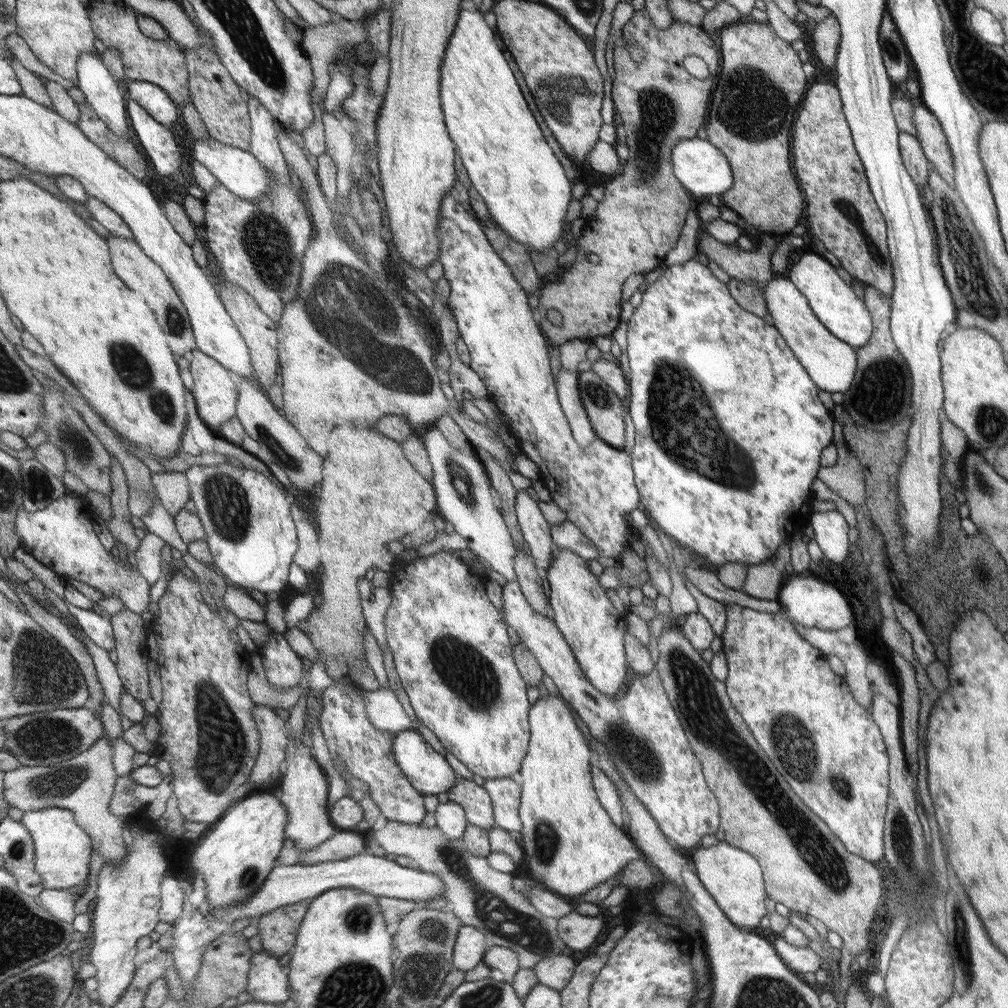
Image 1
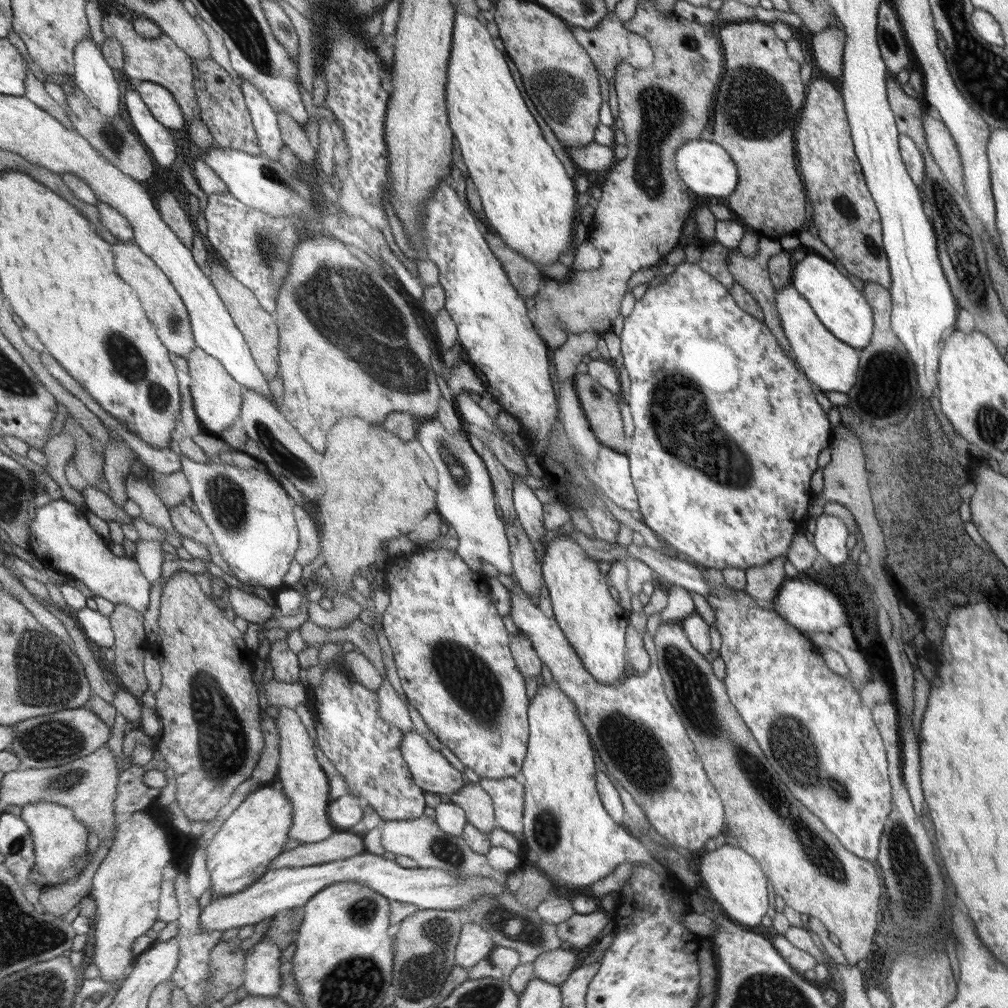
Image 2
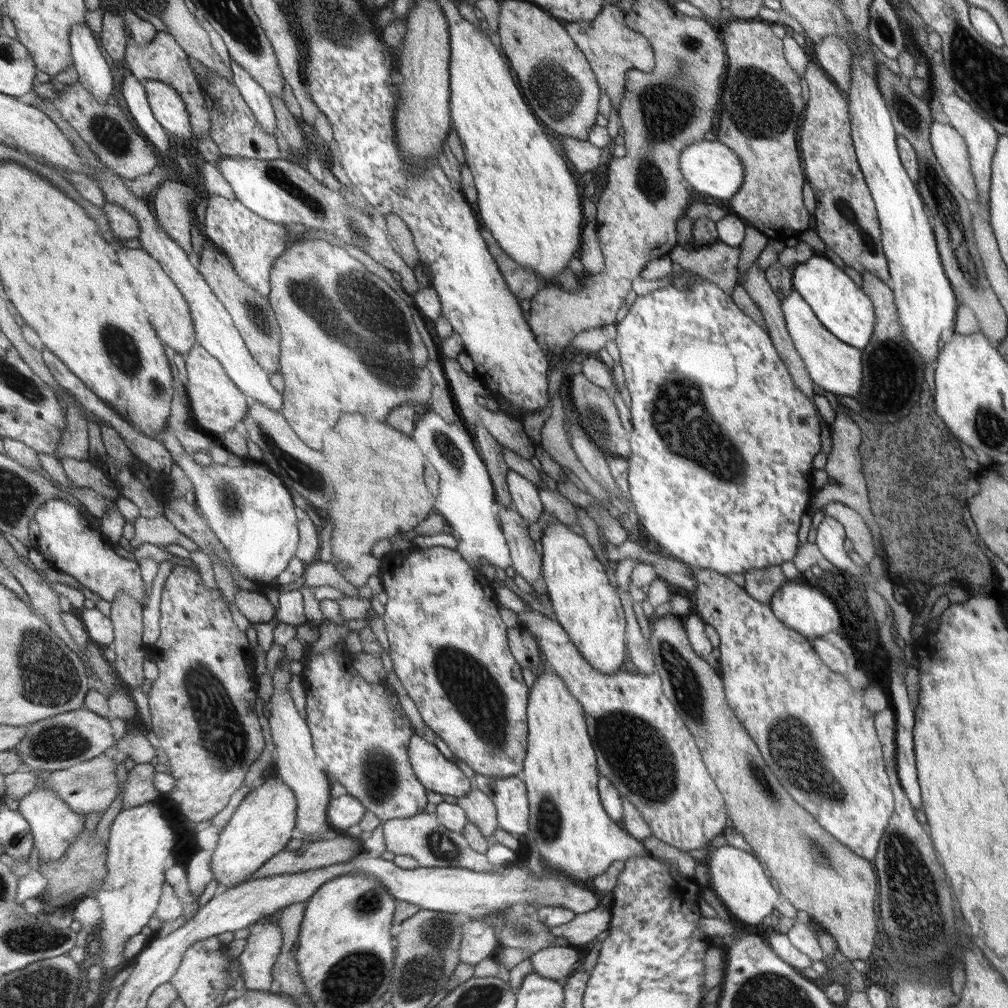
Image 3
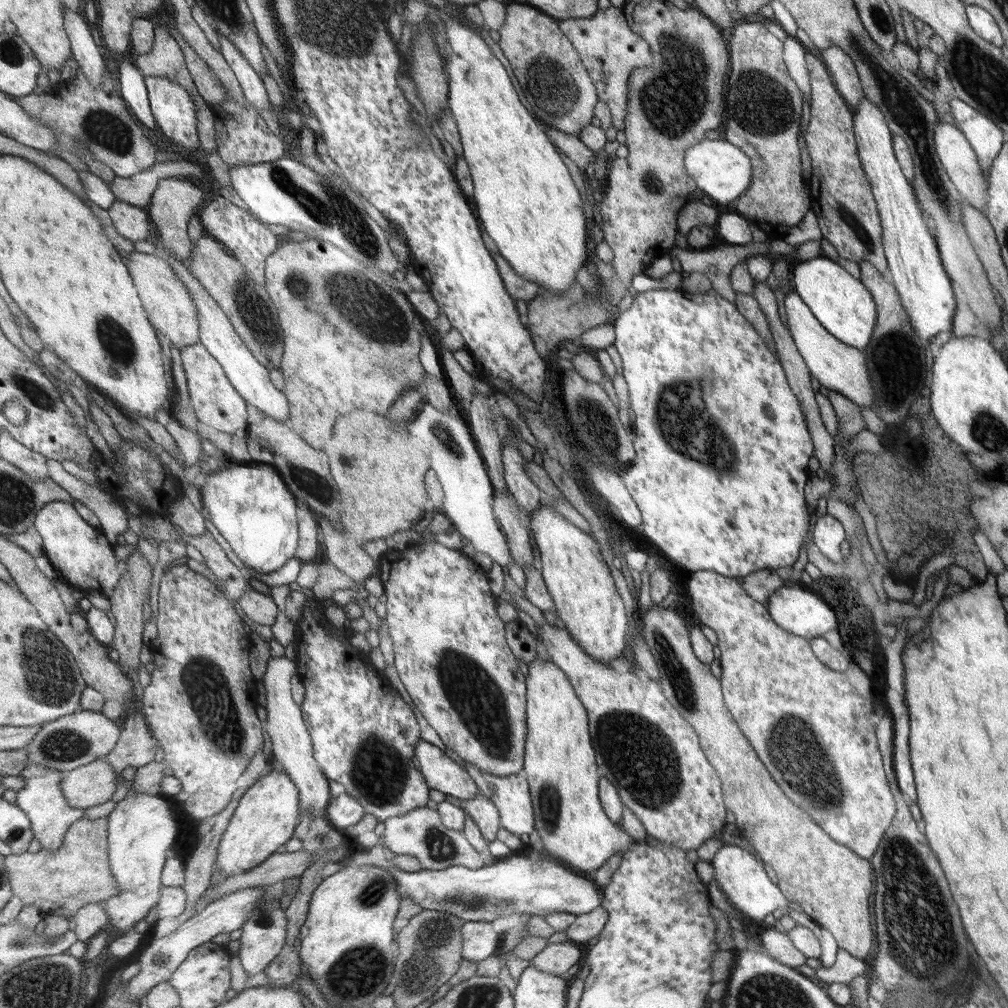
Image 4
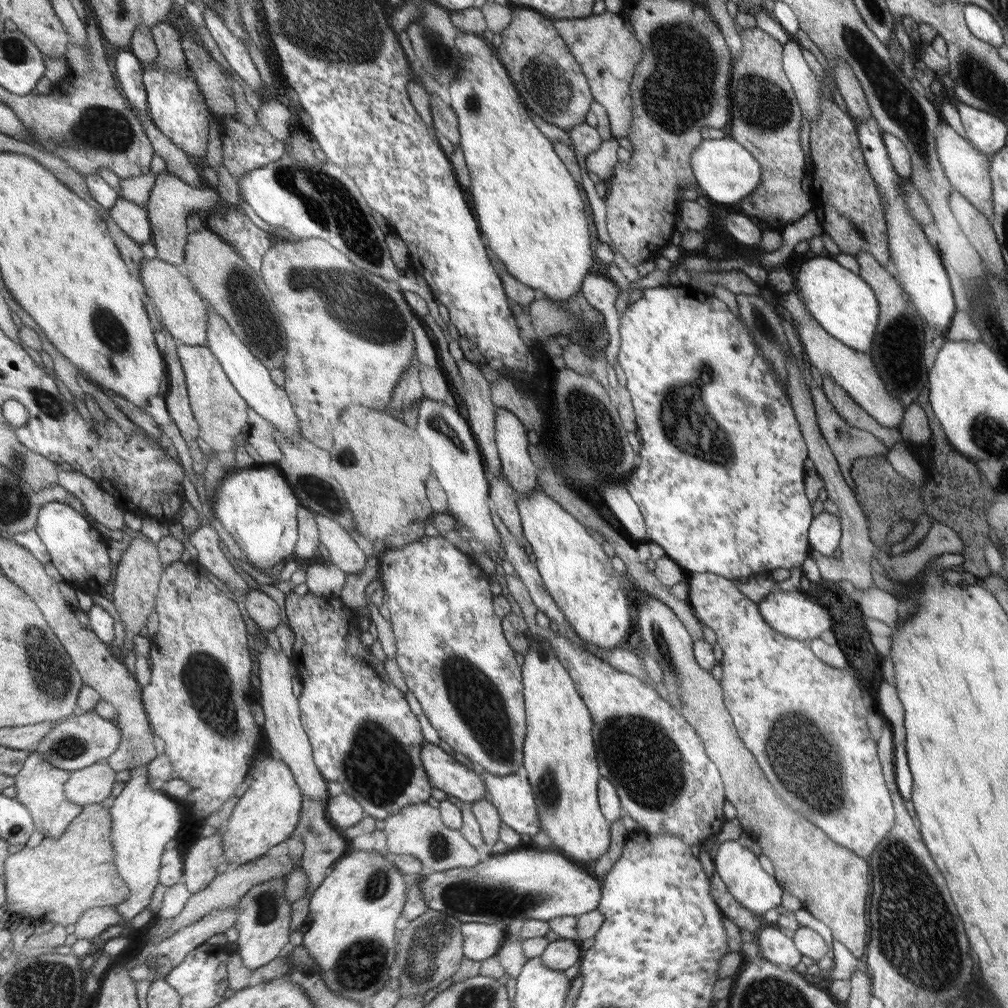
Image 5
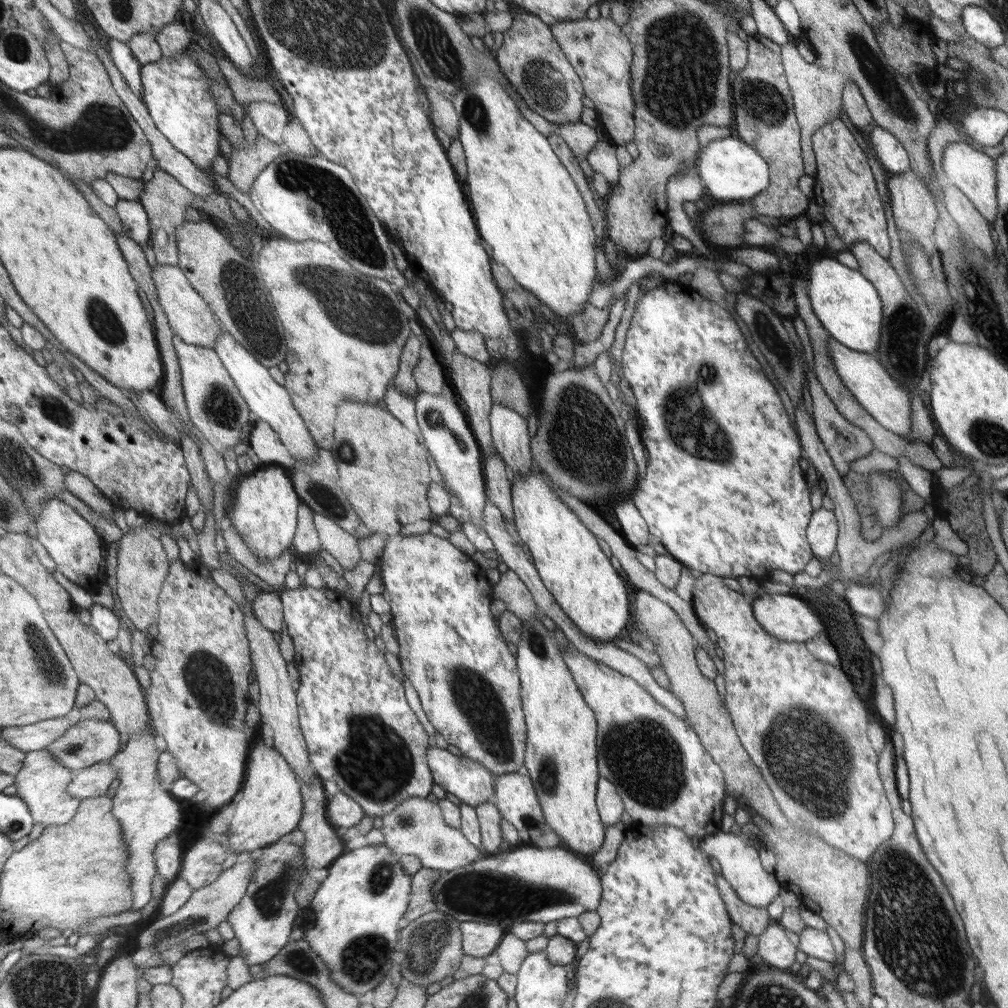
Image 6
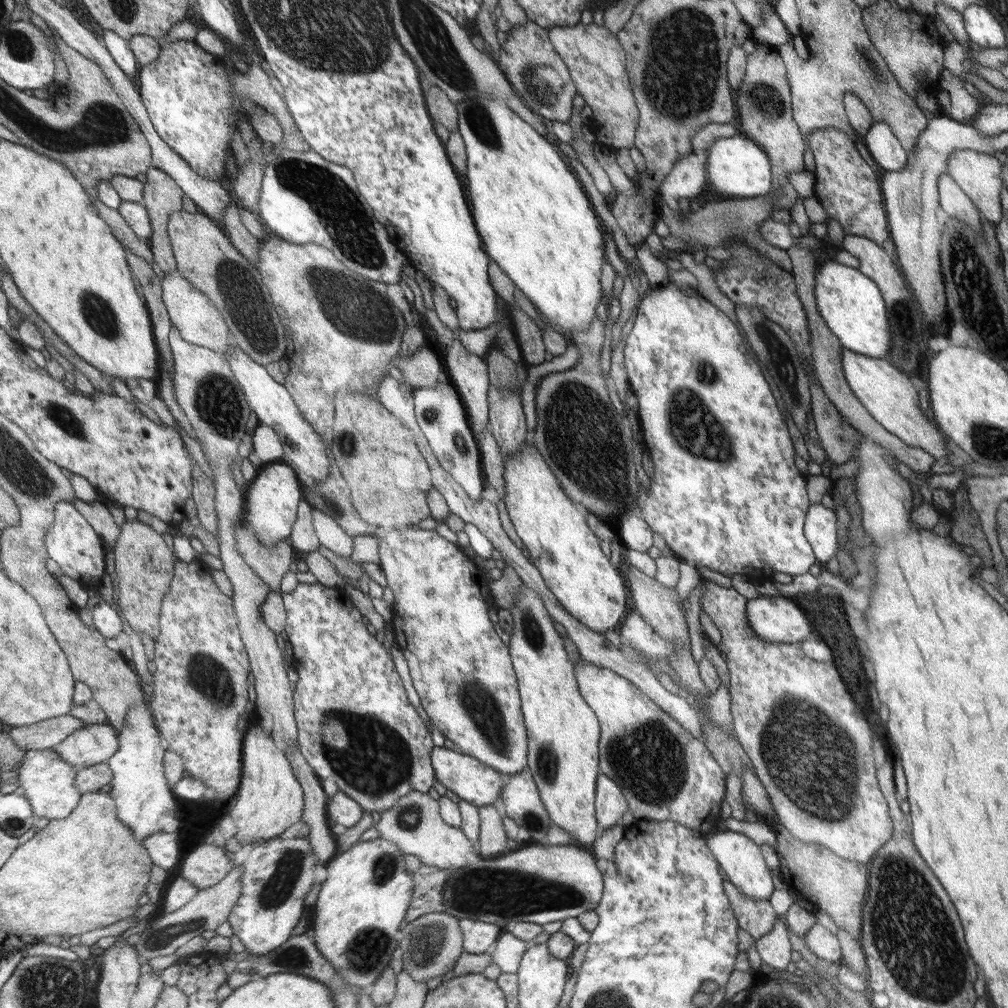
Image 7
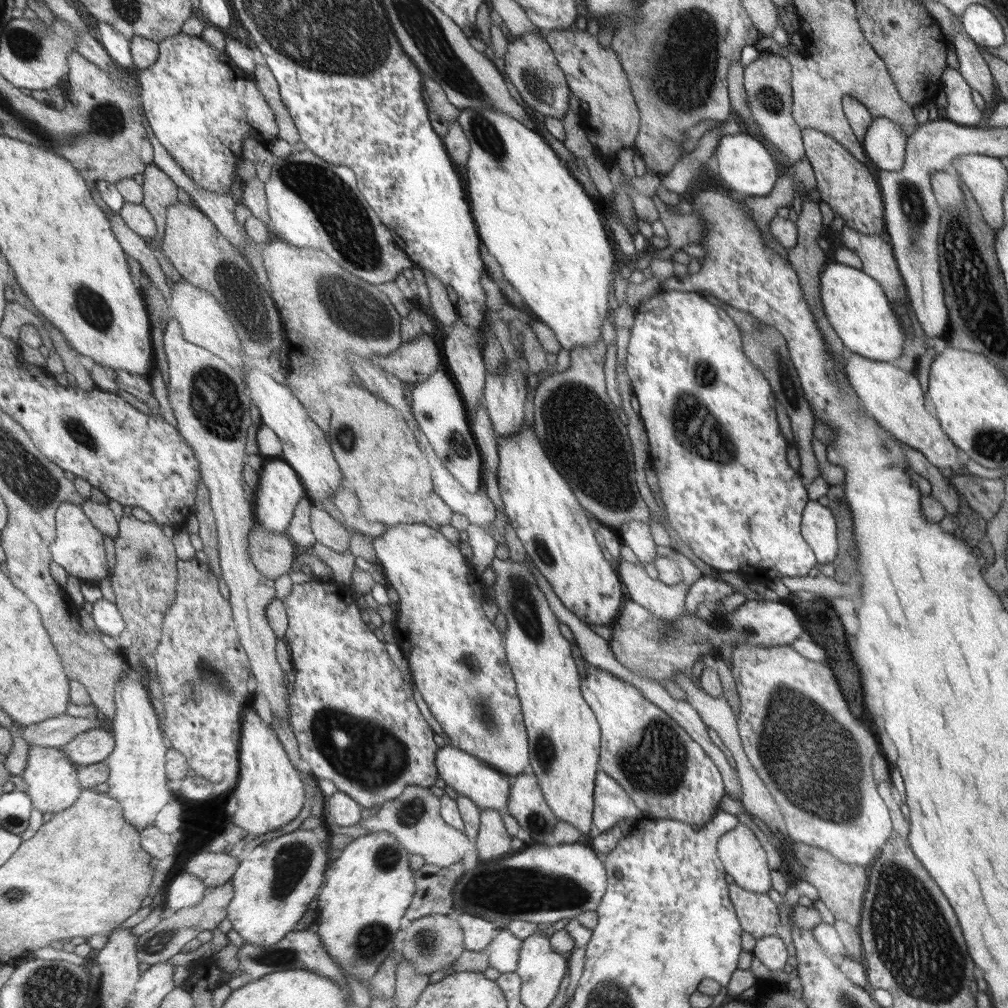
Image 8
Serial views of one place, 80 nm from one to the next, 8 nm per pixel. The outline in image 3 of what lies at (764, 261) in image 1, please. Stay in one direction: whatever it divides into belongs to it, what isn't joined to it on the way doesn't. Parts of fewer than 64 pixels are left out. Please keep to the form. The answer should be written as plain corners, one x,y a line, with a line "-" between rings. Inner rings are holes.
752,264
752,266
746,270
745,283
741,284
741,287
745,290
749,298
751,298
751,301
758,307
759,313
764,319
767,335
770,336
775,351
778,352
779,359
786,364
786,369
789,371
790,377
793,378
794,384
807,398
812,399
815,395
812,389
814,384
809,378
807,369
805,369
805,364
803,364
801,358
797,356
791,337
787,333
780,310
780,303
777,301
775,295
773,295
773,292
771,292
771,288
764,277
764,273
757,270
755,264

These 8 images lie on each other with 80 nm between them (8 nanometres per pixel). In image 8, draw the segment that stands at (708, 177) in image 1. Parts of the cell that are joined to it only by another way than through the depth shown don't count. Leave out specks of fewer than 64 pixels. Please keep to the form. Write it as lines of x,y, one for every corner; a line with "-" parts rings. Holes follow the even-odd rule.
744,131
739,134
721,136
714,156
718,164
719,178
717,180
733,192
739,192
742,197
769,194
781,171
777,161
762,142

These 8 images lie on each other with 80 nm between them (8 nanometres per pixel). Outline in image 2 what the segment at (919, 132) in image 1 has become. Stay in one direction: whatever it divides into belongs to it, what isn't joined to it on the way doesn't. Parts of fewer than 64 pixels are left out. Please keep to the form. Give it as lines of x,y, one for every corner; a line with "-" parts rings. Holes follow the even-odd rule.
927,113
923,115
922,125
925,127
926,143
932,158
942,173
946,174
950,185
965,198
962,159
955,139
942,120
937,121

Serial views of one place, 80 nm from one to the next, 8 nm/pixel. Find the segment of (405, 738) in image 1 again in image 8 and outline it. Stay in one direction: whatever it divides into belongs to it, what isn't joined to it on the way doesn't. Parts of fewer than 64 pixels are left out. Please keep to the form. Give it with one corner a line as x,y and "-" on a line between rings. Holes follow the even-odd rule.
449,744
439,749
436,753
437,770
439,778
458,795
469,798
471,802
477,804
483,810
499,810
505,812
507,798
510,795
511,778
503,775
493,768
488,767
482,759
475,758
474,755
467,754
466,751
459,750

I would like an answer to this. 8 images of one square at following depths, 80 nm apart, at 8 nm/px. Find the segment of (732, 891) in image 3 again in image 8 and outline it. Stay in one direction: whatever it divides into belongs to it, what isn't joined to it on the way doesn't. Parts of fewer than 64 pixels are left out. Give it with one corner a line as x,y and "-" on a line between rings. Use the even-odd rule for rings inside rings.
739,823
718,841
718,857
734,883
752,893
769,890
769,866
755,834

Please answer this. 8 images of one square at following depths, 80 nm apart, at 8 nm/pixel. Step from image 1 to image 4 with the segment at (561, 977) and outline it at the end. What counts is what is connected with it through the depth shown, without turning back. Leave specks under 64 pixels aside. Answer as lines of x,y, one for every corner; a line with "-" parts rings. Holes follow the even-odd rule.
572,941
562,943
549,943
533,957
531,965
538,967
540,971
549,974
566,974
566,970
571,968
579,960
579,949

